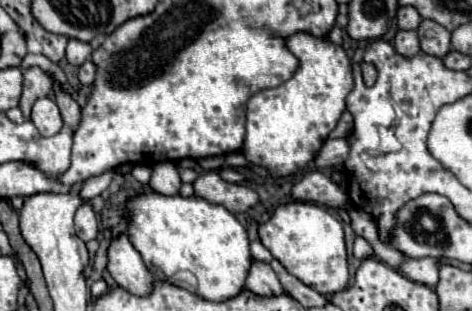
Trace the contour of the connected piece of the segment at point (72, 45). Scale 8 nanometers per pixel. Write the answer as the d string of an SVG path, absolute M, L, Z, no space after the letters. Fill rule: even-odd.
M70 39L68 47L66 47L66 59L68 59L72 65L80 67L90 55L92 55L90 43L84 43L84 41L78 41L78 39Z

